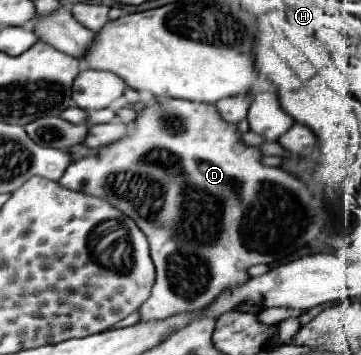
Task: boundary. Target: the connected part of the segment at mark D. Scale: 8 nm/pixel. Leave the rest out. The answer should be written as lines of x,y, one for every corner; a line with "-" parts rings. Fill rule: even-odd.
167,98
143,108
127,136
99,148
97,156
89,154
67,166
59,180
61,186
101,196
131,216
149,240
157,280
151,296
139,308
139,322
165,320
179,312
203,312
227,288
249,280
249,266
275,264
321,234
323,220
329,216
323,198
287,170
265,166
261,158
257,146
247,146
241,140
237,124
227,124
215,112
215,104

